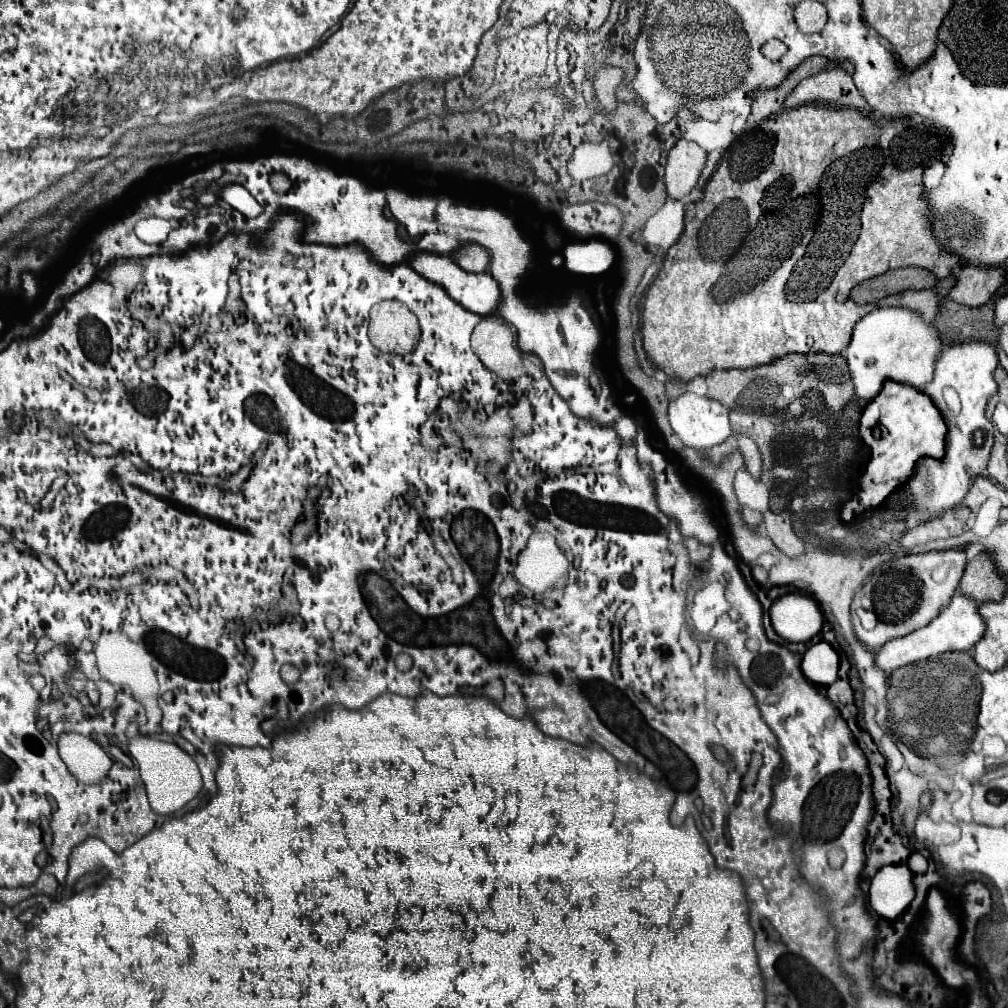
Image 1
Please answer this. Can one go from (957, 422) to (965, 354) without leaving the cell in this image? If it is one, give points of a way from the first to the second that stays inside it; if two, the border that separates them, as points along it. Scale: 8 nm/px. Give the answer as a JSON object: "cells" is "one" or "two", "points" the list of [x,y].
{"cells":"one","points":[[958,422],[967,404]]}

